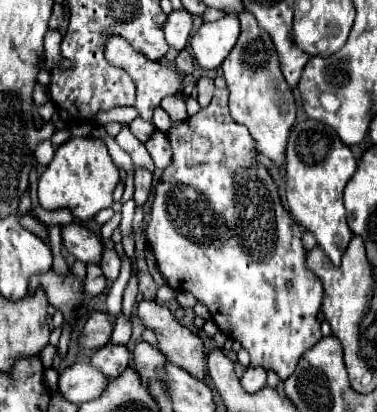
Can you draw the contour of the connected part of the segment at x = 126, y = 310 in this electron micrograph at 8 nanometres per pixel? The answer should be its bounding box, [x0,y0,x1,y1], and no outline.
[122,272,138,320]

